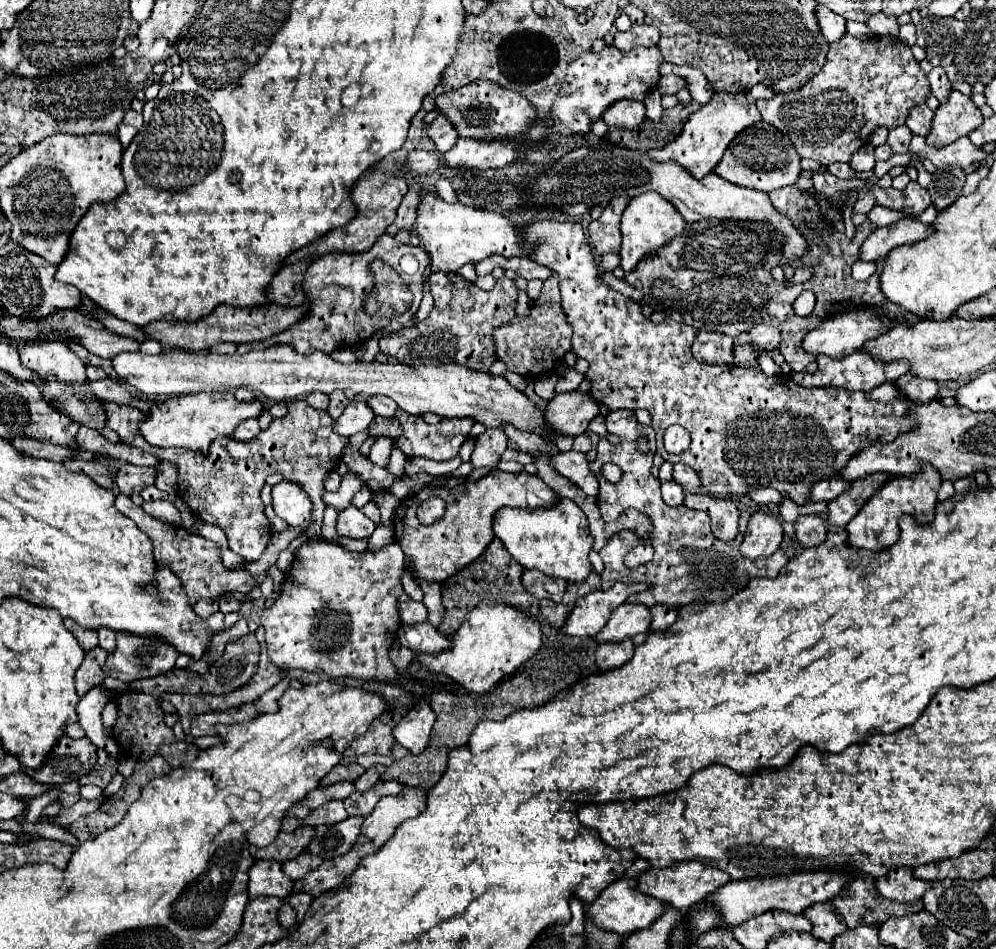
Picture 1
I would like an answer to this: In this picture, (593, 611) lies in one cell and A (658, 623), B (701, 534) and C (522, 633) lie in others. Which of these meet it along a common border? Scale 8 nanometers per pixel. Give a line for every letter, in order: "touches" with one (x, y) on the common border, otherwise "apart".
A: apart
B: touches (639, 591)
C: apart

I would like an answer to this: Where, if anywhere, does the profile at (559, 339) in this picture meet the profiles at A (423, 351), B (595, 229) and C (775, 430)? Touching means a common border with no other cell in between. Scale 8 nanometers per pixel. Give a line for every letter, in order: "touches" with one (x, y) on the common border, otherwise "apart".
A: touches (492, 335)
B: apart
C: touches (563, 310)

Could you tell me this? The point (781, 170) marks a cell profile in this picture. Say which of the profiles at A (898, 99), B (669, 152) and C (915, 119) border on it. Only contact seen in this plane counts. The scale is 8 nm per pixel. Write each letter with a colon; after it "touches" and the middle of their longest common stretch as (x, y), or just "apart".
A: touches (783, 134)
B: touches (732, 140)
C: apart

